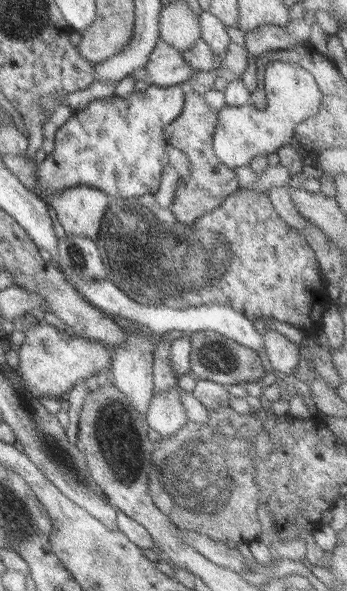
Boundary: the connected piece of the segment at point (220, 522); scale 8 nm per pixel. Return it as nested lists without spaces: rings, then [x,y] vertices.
[[[188,421],[175,433],[152,445],[151,465],[147,472],[148,494],[159,513],[163,513],[180,530],[194,531],[230,548],[257,539],[261,532],[256,517],[259,490],[255,481],[254,461],[249,457],[247,441],[223,437],[213,433],[207,424]]]

